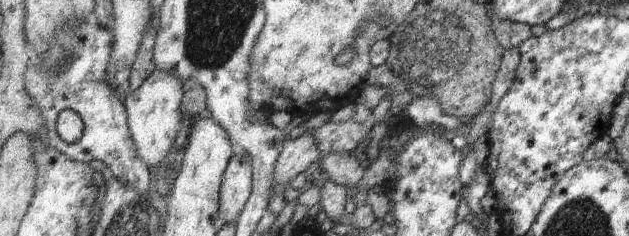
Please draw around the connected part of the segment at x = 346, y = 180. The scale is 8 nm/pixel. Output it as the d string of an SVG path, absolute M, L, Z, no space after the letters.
M329 153L318 162L332 180L344 187L356 187L364 177L364 167L353 153Z

